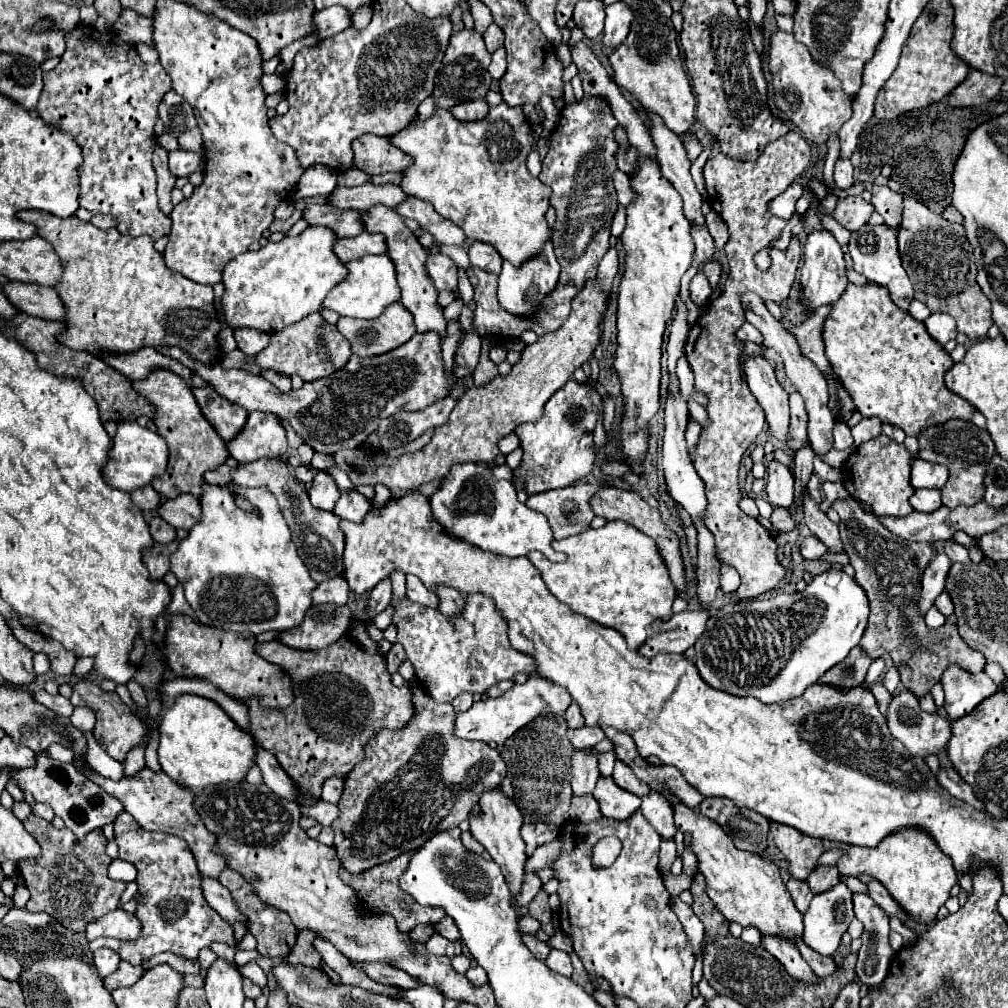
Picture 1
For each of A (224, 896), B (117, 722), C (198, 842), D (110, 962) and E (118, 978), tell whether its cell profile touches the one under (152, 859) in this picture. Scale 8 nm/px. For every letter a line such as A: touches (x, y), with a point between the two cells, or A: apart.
A: touches (208, 904)
B: apart
C: touches (168, 834)
D: touches (111, 949)
E: touches (130, 963)

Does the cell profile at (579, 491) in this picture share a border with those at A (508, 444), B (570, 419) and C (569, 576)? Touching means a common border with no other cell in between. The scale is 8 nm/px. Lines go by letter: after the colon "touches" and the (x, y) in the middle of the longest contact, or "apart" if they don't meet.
A: apart
B: touches (557, 488)
C: touches (571, 535)

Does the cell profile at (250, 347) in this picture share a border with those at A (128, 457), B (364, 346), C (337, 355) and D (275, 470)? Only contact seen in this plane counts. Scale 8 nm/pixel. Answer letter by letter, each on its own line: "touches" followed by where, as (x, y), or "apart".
A: apart
B: apart
C: touches (265, 346)
D: apart

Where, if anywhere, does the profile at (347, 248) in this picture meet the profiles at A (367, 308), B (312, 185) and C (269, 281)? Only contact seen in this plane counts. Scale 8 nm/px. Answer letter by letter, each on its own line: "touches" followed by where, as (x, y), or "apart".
A: touches (364, 256)
B: apart
C: touches (334, 252)

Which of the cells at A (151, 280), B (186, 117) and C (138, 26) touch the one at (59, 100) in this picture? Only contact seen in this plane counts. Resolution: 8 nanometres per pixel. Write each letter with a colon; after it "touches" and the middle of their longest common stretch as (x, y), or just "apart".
A: touches (134, 236)
B: touches (160, 103)
C: touches (122, 39)

